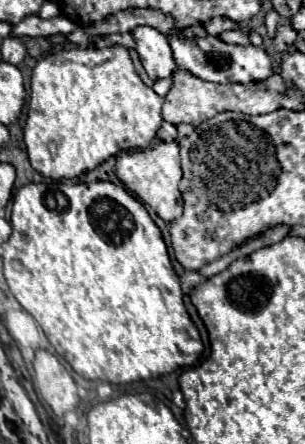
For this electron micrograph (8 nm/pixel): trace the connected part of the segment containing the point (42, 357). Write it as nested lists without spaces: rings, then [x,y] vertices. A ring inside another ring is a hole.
[[[37,349],[33,359],[37,389],[43,399],[51,405],[55,415],[63,417],[63,413],[71,411],[79,403],[77,385],[67,371],[67,367],[49,351]]]

